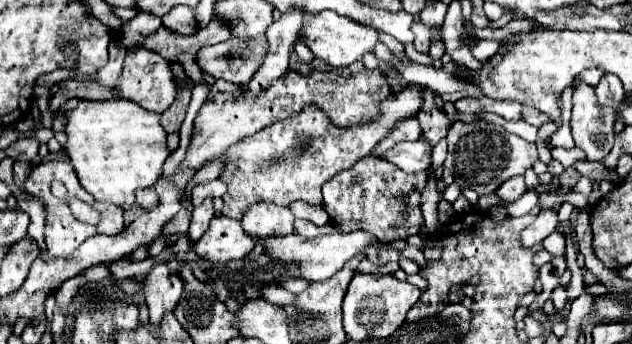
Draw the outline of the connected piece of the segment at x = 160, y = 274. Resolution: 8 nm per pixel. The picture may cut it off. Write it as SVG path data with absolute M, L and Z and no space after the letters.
M158 263L150 273L144 277L144 297L150 309L150 321L154 325L160 323L164 311L174 309L180 295L182 295L182 279L178 273L172 273L166 263Z

